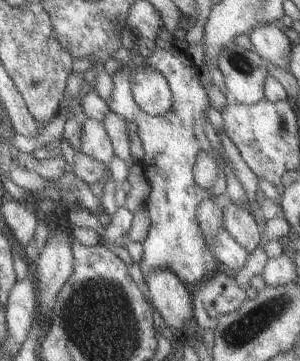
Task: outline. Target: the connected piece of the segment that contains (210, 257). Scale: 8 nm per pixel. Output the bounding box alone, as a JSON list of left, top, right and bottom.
[106,47,220,284]

